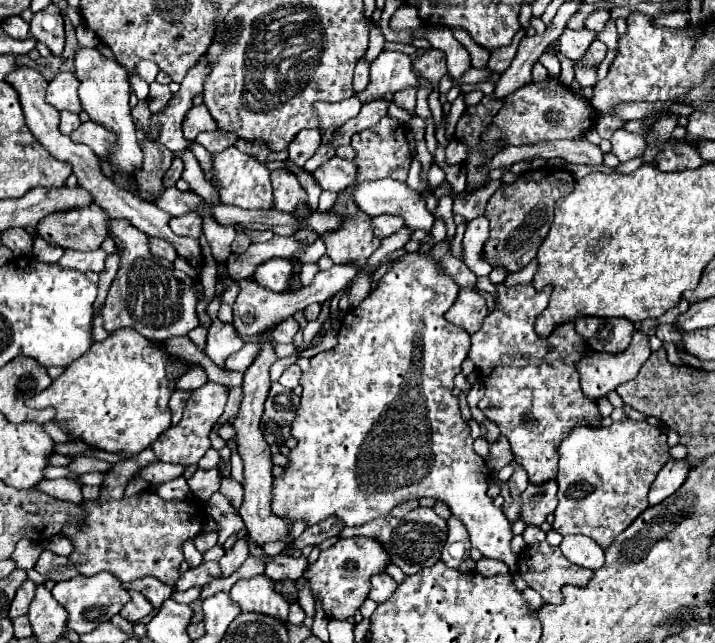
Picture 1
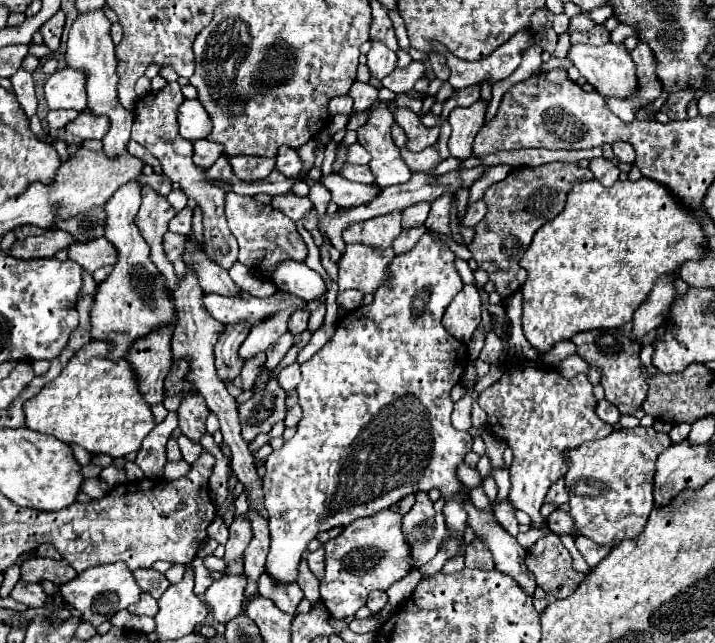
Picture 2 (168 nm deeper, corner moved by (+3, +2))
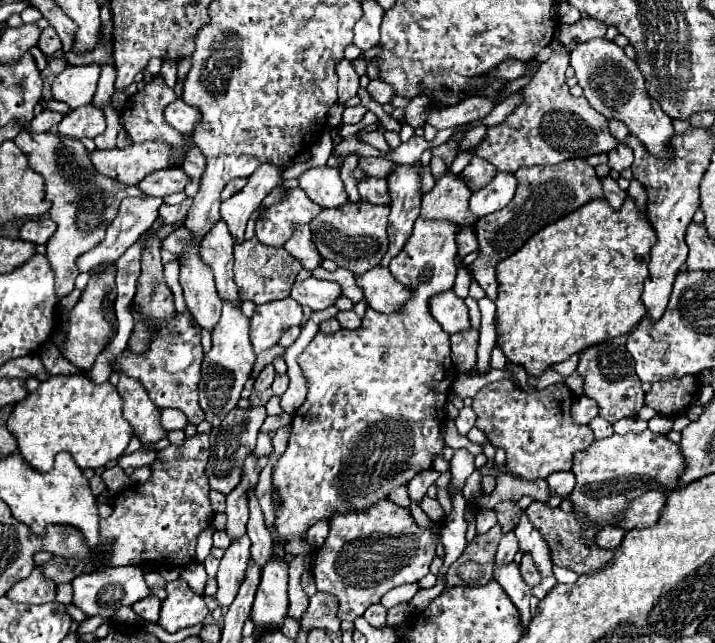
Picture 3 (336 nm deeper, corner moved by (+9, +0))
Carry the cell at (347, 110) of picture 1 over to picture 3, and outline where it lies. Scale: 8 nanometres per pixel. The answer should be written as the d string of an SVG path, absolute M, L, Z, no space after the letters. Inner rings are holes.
M341 60L337 66L337 76L339 76L339 102L347 102L357 94L359 88L359 74L353 70L349 60Z

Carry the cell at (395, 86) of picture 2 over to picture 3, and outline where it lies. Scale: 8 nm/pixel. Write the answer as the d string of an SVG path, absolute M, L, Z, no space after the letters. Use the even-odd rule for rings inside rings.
M371 80L367 86L367 92L371 94L371 98L375 98L379 104L387 104L391 102L391 98L395 96L395 88L391 88L389 84L385 84L385 80Z

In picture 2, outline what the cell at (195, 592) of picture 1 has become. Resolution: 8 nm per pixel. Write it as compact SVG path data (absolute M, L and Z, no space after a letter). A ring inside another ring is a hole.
M199 557L191 562L191 566L195 574L193 591L197 596L201 596L201 594L213 584L213 580L211 580L211 572L205 568L203 560Z

